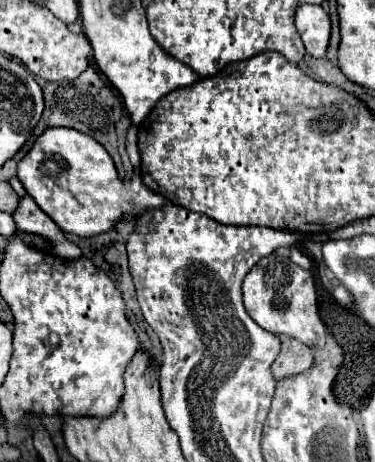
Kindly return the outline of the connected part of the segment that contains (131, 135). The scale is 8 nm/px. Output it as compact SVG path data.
M130 126L128 130L128 142L126 142L126 148L128 148L128 156L130 156L130 162L132 166L138 166L140 164L140 154L138 154L138 146L136 146L136 126Z

